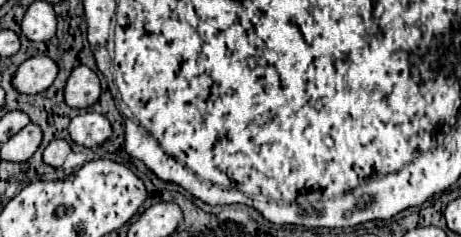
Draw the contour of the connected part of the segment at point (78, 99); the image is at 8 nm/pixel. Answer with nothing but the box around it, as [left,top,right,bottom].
[65,66,101,110]

